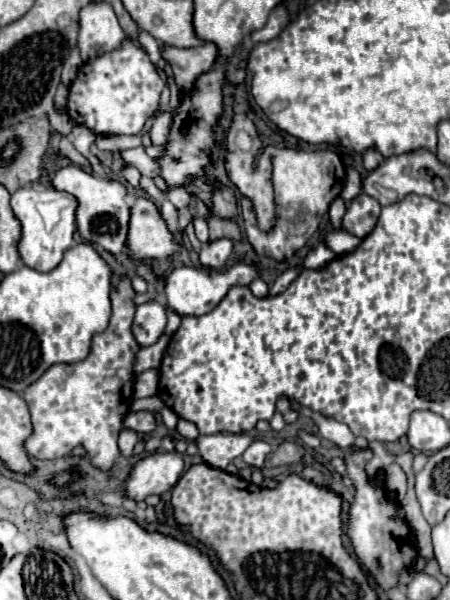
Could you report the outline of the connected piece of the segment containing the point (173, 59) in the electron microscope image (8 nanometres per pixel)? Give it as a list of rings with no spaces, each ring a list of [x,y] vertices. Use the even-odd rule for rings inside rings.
[[[206,42],[204,46],[198,46],[198,48],[186,48],[186,50],[180,50],[180,48],[168,48],[166,50],[162,48],[162,56],[164,60],[168,60],[168,64],[172,66],[172,72],[174,72],[174,80],[176,80],[176,86],[182,90],[182,92],[190,92],[198,80],[198,76],[214,70],[216,62],[218,62],[218,48],[216,44],[212,42]]]

